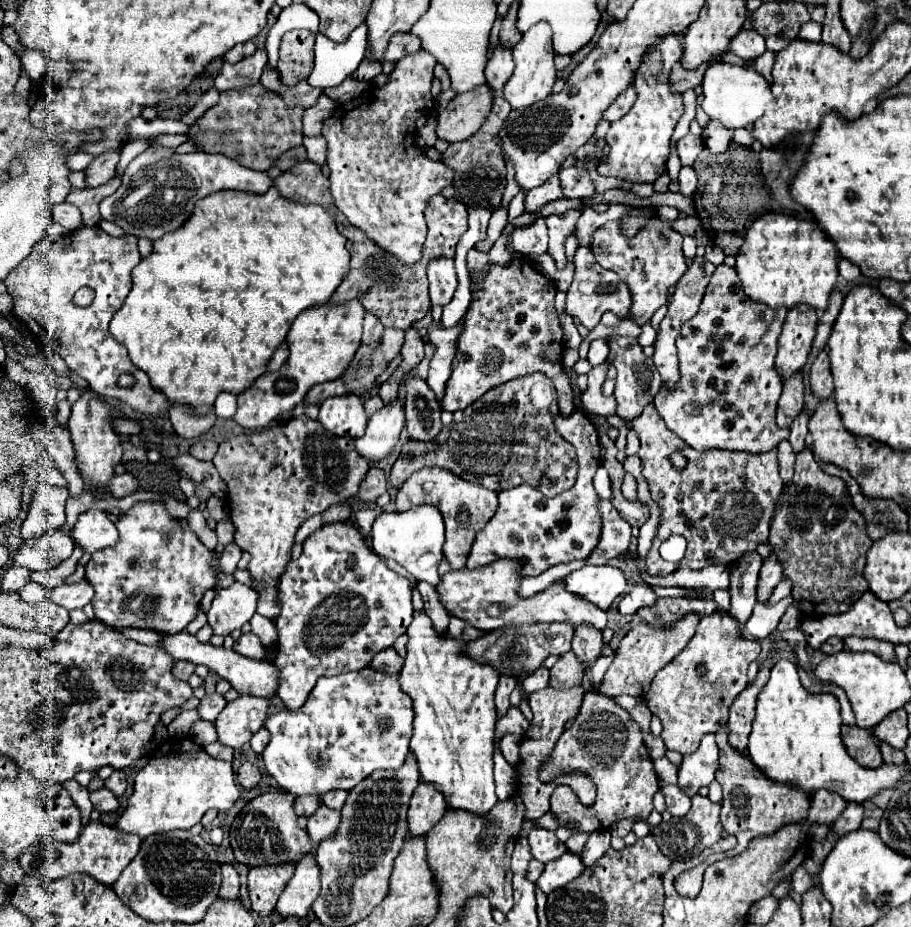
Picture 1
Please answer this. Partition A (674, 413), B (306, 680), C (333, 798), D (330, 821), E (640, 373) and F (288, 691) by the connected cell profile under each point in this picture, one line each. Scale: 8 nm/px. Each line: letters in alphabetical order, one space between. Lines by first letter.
A
B F
C
D
E

